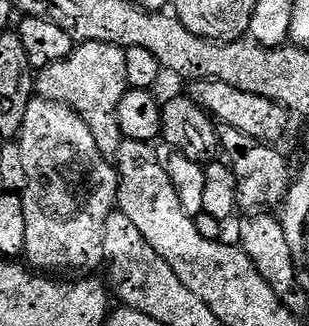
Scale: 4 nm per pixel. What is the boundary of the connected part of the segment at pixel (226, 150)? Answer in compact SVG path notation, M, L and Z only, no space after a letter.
M219 124L217 130L221 156L234 172L238 184L239 202L243 206L251 205L254 211L269 210L269 205L281 206L290 194L292 184L292 173L290 177L290 165L285 155L273 144L252 139L244 135L244 131L236 131L236 127Z

